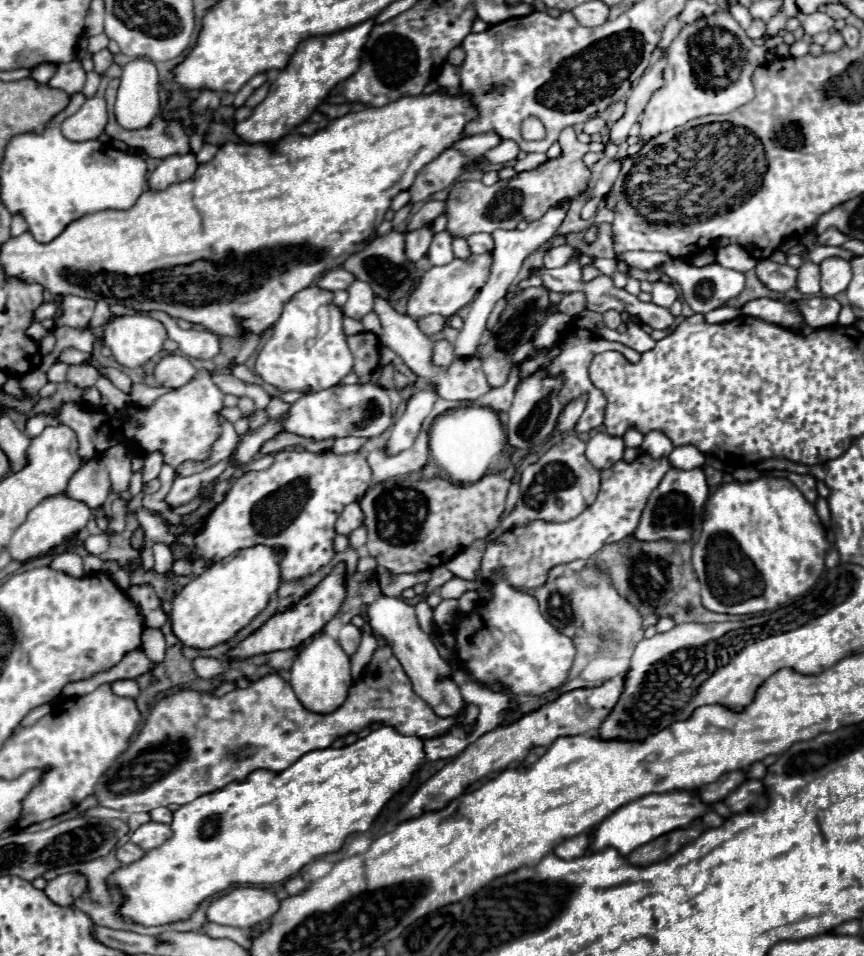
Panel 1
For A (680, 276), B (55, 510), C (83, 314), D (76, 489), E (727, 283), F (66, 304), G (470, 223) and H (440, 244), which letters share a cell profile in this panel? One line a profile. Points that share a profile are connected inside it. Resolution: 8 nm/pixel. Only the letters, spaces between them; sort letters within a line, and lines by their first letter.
A E
B
C F
D
G
H

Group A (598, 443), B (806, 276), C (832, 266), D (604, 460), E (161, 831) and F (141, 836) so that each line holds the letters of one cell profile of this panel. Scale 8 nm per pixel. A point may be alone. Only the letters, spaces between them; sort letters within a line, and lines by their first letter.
A D
B
C
E F

